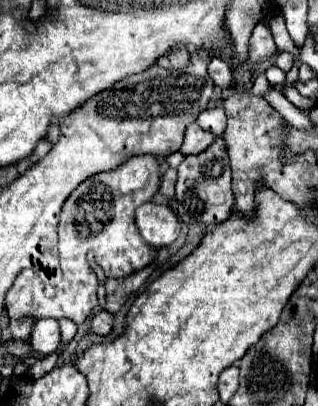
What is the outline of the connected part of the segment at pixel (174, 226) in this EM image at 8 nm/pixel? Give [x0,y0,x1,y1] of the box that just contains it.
[135,201,181,247]

